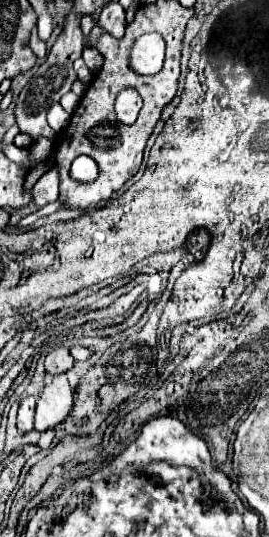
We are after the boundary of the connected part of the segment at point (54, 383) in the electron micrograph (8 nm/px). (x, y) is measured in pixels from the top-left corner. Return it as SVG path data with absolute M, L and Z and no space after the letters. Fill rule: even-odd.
M65 373L55 375L49 385L45 385L35 413L35 429L45 431L57 427L71 411L75 389L71 387Z

